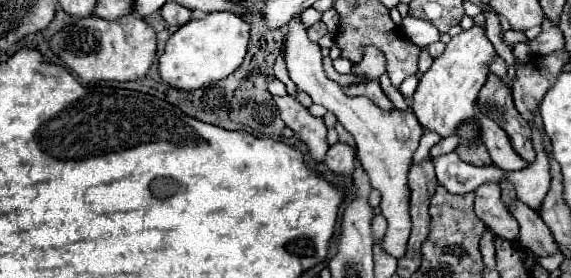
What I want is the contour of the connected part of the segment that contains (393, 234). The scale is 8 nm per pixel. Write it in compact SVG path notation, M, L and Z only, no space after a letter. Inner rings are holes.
M299 18L291 20L287 26L287 44L285 44L285 62L289 70L289 78L297 84L299 90L307 92L315 104L325 106L331 110L337 120L345 126L347 132L355 138L357 144L357 158L363 170L369 176L369 182L375 190L381 192L381 214L387 220L387 232L383 236L383 250L393 256L401 258L407 248L409 232L411 232L411 216L409 216L409 166L411 158L419 146L421 138L421 124L413 116L411 110L381 110L367 98L351 98L343 92L343 88L329 80L321 66L321 48L319 44L307 38L305 26Z

